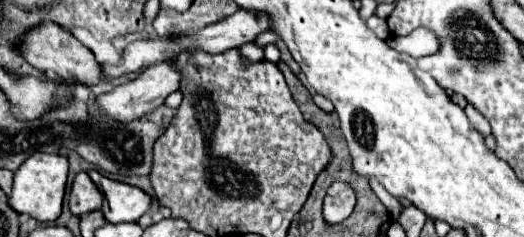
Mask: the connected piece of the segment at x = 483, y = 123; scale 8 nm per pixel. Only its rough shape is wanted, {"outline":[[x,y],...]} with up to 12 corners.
{"outline":[[471,104],[465,111],[471,125],[484,137],[491,133],[487,119]]}

